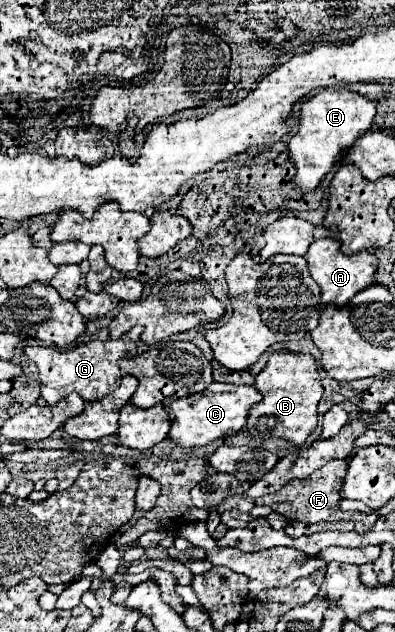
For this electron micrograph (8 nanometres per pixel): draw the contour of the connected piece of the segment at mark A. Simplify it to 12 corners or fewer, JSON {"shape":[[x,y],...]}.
{"shape":[[338,239],[306,253],[322,301],[346,305],[374,283],[378,257],[344,255]]}

